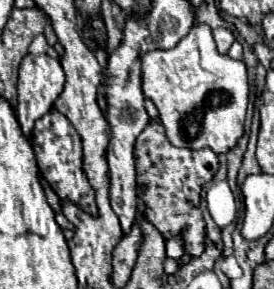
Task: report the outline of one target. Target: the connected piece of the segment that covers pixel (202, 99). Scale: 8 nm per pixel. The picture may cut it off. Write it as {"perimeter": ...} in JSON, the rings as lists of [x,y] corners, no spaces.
{"perimeter":[[[194,24],[172,50],[152,50],[142,56],[142,92],[156,104],[166,136],[174,146],[192,150],[208,146],[216,154],[224,154],[244,132],[246,66],[216,52],[212,30],[206,24]]]}

